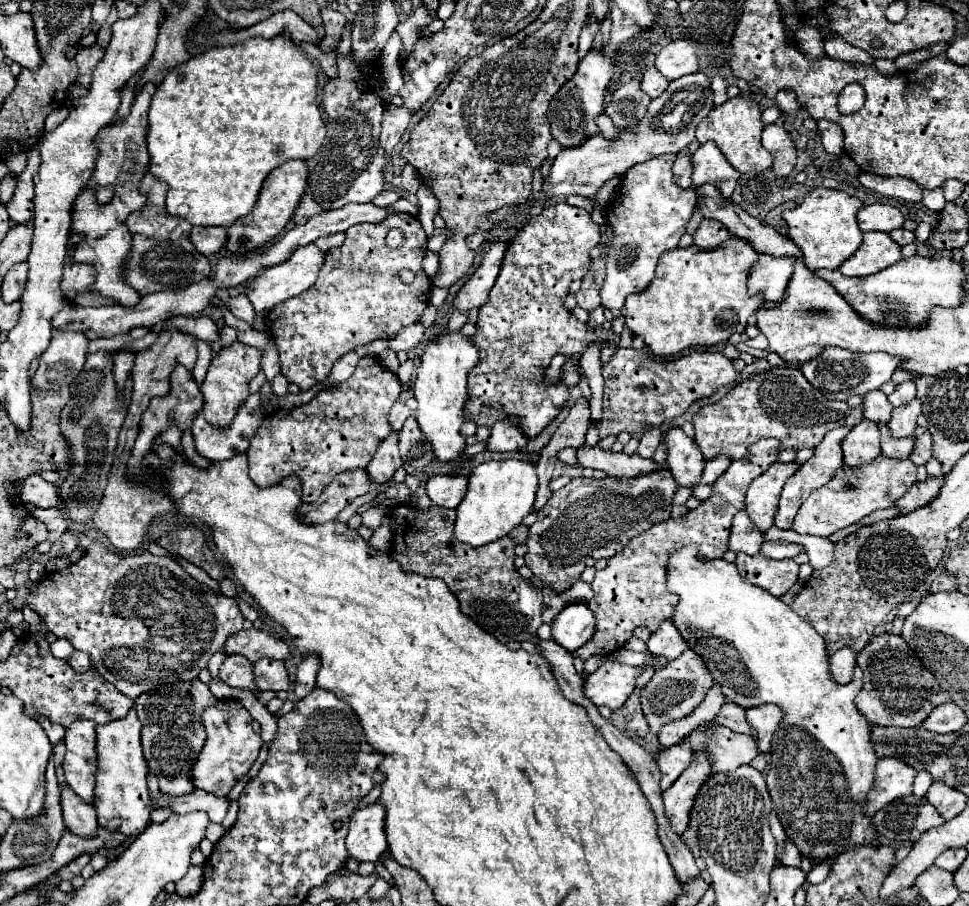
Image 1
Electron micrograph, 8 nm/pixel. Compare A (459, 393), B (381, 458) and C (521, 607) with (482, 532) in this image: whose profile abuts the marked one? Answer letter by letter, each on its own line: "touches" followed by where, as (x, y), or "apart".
A: apart
B: apart
C: touches (467, 544)

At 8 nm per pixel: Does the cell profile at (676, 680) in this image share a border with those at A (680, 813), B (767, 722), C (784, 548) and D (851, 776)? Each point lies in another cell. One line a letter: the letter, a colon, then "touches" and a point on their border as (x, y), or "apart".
A: apart
B: apart
C: apart
D: touches (703, 661)

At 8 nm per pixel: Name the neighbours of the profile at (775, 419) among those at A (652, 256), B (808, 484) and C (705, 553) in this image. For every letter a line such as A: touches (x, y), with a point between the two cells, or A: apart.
A: apart
B: touches (832, 429)
C: touches (754, 443)

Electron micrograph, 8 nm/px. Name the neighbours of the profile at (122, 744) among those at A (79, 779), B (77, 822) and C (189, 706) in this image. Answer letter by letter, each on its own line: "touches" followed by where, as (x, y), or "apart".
A: touches (96, 765)
B: touches (96, 815)
C: touches (140, 740)

